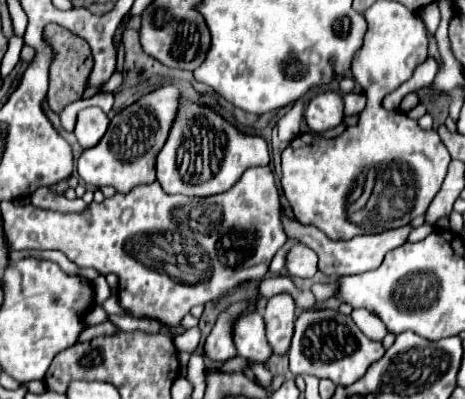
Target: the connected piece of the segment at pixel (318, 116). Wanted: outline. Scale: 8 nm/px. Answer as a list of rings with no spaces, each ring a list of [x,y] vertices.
[[[333,91],[319,93],[305,107],[305,123],[315,133],[335,129],[341,121],[343,121],[343,101],[339,93]]]

